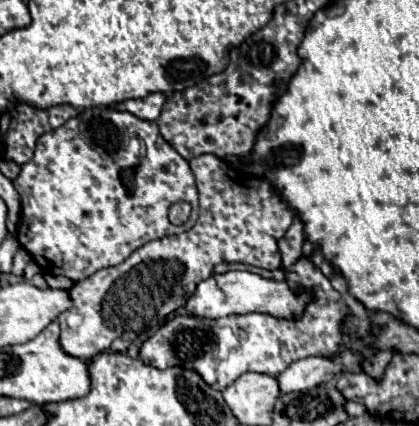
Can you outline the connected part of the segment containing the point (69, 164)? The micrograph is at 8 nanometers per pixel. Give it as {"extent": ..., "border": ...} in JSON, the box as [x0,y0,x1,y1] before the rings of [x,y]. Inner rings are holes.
{"extent":[16,107,198,281],"border":[[[114,107],[106,113],[106,121],[96,121],[96,117],[90,121],[90,113],[96,115],[98,111],[84,111],[76,121],[66,121],[62,127],[44,133],[36,143],[32,161],[22,167],[16,185],[22,203],[16,239],[38,263],[42,273],[64,275],[72,281],[82,281],[104,267],[122,263],[148,241],[184,233],[192,229],[198,219],[198,191],[192,169],[188,161],[158,135],[158,125],[154,121],[138,119]],[[176,201],[188,201],[192,205],[190,221],[180,227],[168,221],[168,209]]]}

